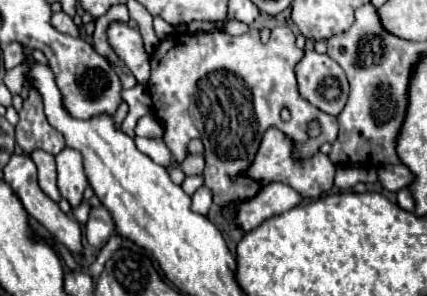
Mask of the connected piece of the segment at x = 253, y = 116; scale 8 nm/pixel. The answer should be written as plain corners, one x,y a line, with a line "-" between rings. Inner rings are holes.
276,27
266,43
260,41
260,31
250,29
240,37
232,37
226,31
212,33
174,33
160,41
150,59
152,75
148,81
148,91
152,97
152,107
156,117
164,123
164,141
172,151
174,159
184,159
184,151
190,139
202,139
206,149
206,167
204,167
204,185
212,189
214,203
220,205
224,213
234,211
234,199
248,199
256,195
262,187
256,181
248,181
248,177
240,177
240,169
252,161
252,153
256,153
260,145
260,137
264,129
276,125
280,131
288,133
288,137
296,143
298,157
314,155
322,143
332,143
338,135
338,121
332,115
322,113
314,105
310,105
300,93
296,83
296,65
304,57
304,51
296,47
296,37
290,27
-
288,107
292,113
290,121
280,119
280,109
-
312,121
320,123
320,135
308,137
308,125

